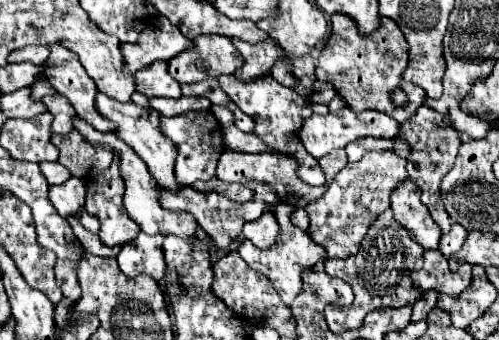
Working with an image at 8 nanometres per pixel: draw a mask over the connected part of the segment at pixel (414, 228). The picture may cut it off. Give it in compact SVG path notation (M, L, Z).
M404 182L400 190L392 192L392 212L394 218L410 232L410 238L418 242L424 250L438 250L440 228L432 222L428 208L420 202L416 194L416 186L412 182Z

